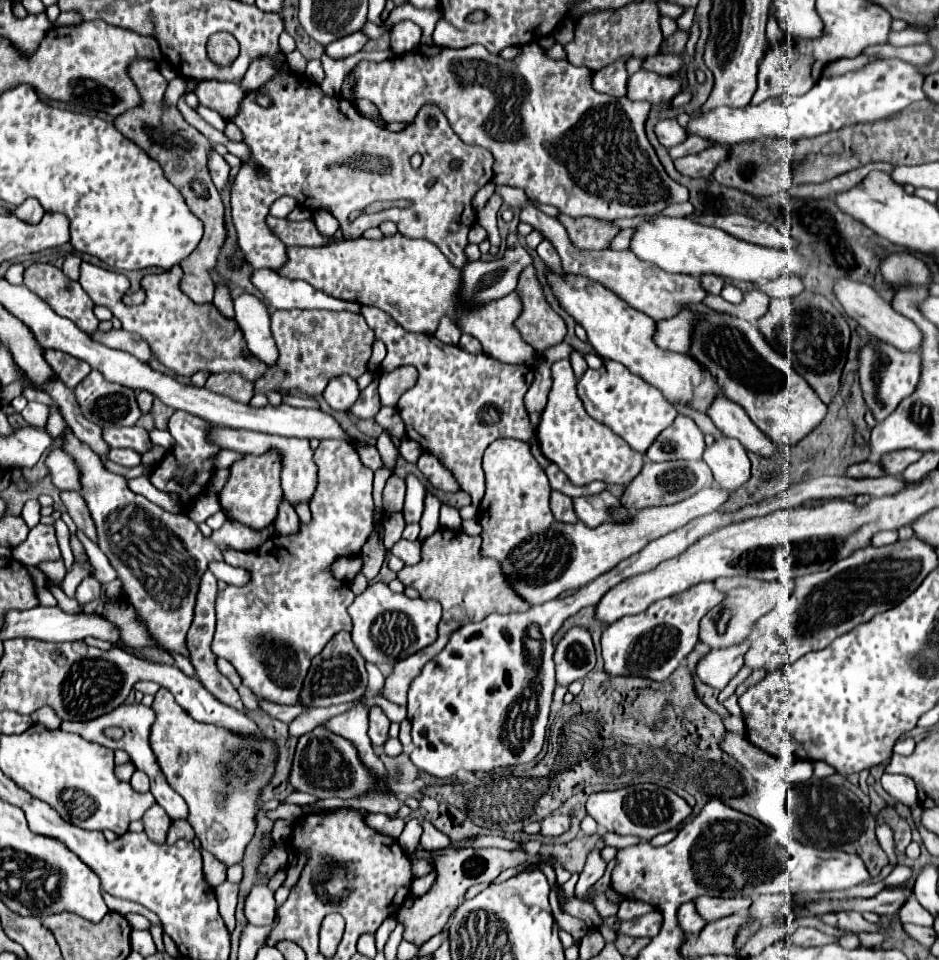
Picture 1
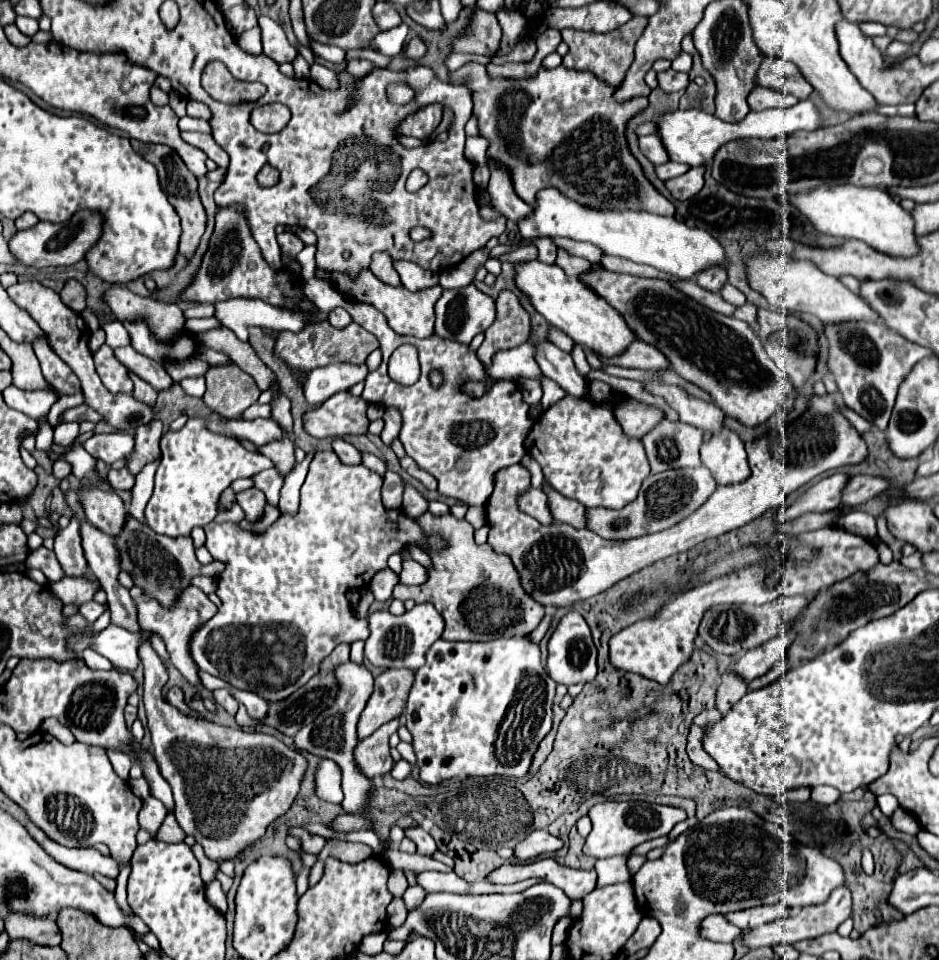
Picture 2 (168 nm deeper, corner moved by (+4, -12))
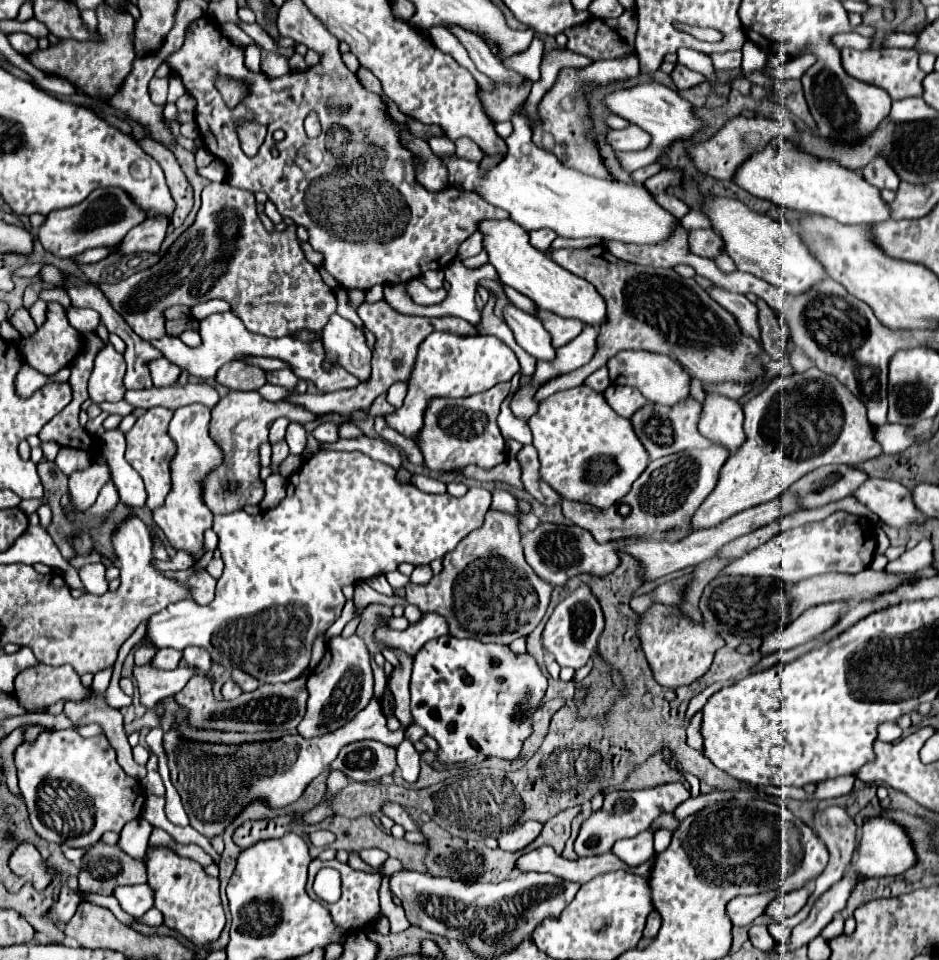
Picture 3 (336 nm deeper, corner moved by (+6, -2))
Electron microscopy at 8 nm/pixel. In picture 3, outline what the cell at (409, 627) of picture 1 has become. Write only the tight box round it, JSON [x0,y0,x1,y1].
[373,612,447,656]

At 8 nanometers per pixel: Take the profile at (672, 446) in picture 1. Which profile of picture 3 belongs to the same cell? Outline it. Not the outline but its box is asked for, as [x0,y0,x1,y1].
[631,398,709,460]

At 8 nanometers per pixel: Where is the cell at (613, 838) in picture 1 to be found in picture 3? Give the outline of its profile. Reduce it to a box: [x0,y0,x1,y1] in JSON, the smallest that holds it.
[653,830,671,852]

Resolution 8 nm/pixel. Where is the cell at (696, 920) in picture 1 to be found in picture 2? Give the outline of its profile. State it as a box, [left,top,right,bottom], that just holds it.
[701,914,741,942]

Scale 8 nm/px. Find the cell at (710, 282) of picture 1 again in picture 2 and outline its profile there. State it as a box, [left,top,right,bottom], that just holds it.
[695,266,727,292]

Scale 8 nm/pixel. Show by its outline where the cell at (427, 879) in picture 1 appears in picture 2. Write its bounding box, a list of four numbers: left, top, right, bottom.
[403,886,425,908]

